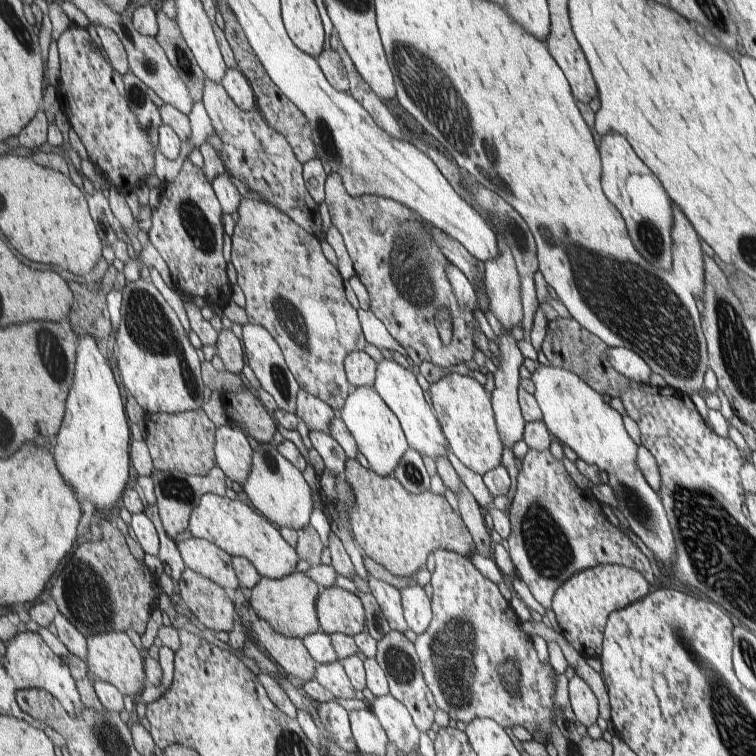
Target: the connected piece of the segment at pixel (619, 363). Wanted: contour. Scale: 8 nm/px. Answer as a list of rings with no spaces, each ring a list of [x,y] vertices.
[[[609,347],[609,362],[613,368],[632,381],[651,384],[653,370],[637,352],[622,347]]]

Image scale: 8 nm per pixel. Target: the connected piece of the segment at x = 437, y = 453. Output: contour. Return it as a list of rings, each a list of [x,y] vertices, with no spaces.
[[[383,358],[377,362],[377,381],[374,387],[400,419],[410,446],[433,461],[448,458],[451,454],[450,444],[441,428],[440,420],[437,419],[436,414],[433,414],[434,408],[425,398],[425,392],[423,392],[425,388],[420,384],[415,370],[407,370],[394,360]]]

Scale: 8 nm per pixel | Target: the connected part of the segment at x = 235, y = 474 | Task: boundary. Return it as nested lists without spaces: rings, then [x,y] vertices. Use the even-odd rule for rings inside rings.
[[[230,423],[217,428],[217,466],[240,486],[247,482],[253,470],[253,446],[236,425]]]

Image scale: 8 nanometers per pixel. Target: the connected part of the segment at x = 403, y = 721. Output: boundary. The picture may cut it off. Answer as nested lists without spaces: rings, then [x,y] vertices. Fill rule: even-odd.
[[[385,694],[375,697],[371,710],[379,718],[390,742],[393,742],[398,750],[405,754],[419,750],[421,731],[415,725],[411,712],[403,702],[391,694]]]

